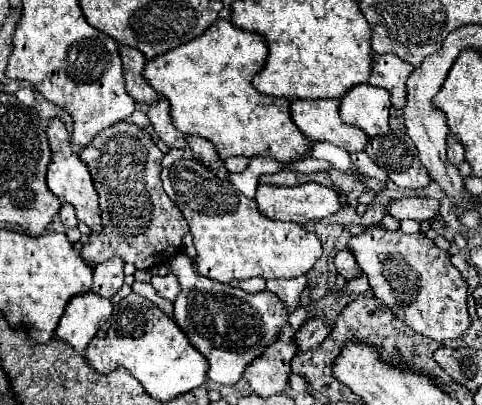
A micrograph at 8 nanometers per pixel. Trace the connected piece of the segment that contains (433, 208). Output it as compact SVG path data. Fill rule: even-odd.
M415 196L415 198L401 198L401 200L395 200L391 206L389 206L389 214L395 216L397 220L405 220L405 218L411 218L411 220L417 220L417 222L423 222L423 220L433 220L437 214L439 214L439 200L435 198L425 198L425 196Z

